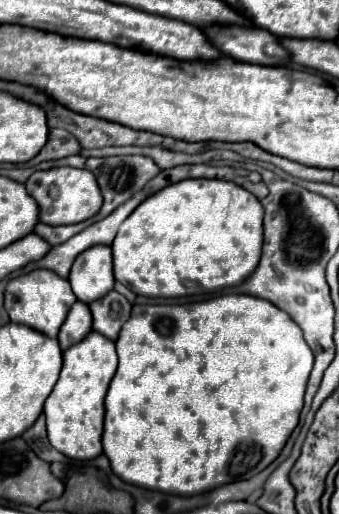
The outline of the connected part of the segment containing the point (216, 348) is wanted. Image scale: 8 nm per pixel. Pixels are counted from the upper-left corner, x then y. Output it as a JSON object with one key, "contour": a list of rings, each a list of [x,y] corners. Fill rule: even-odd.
{"contour":[[[225,294],[207,302],[195,304],[149,304],[149,306],[133,306],[131,318],[123,324],[121,334],[117,338],[117,356],[119,368],[111,380],[107,398],[105,398],[105,430],[103,430],[103,454],[109,458],[113,472],[127,484],[135,484],[147,490],[157,490],[165,494],[177,496],[193,496],[207,490],[213,490],[221,484],[247,480],[261,470],[265,470],[285,446],[289,434],[299,424],[299,412],[303,406],[303,392],[313,368],[313,352],[309,344],[303,340],[301,328],[293,322],[293,318],[271,304],[269,300],[247,296],[247,294]]]}

